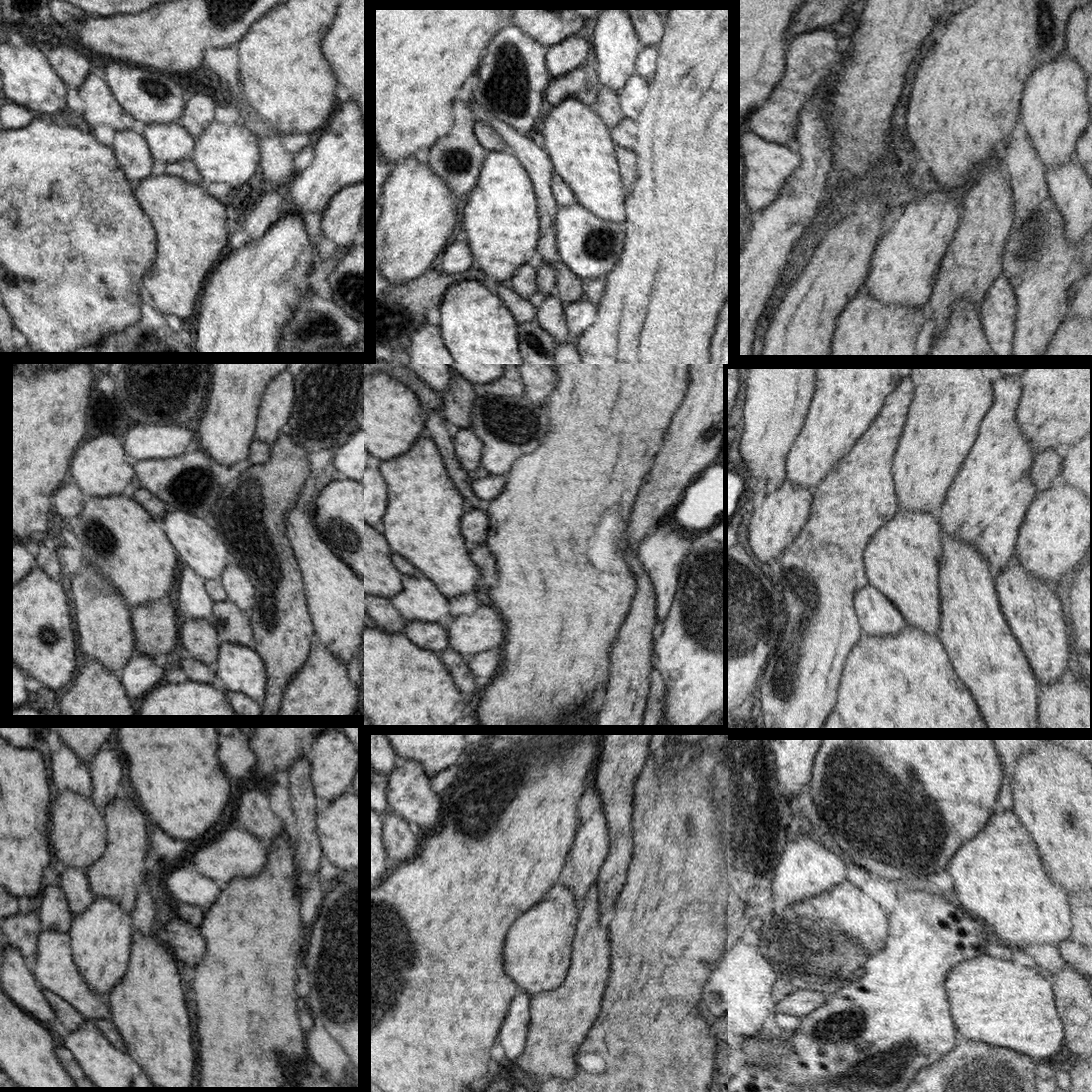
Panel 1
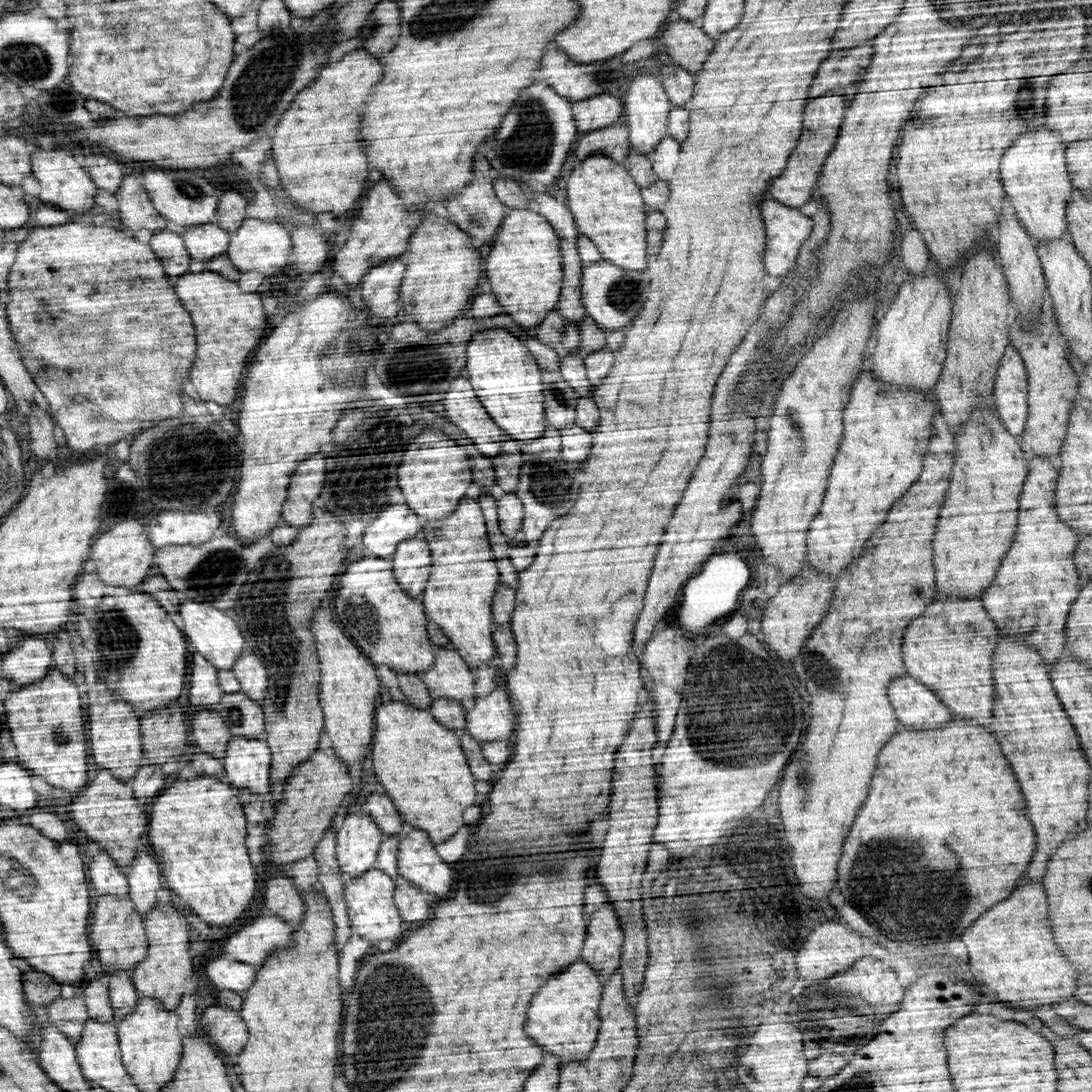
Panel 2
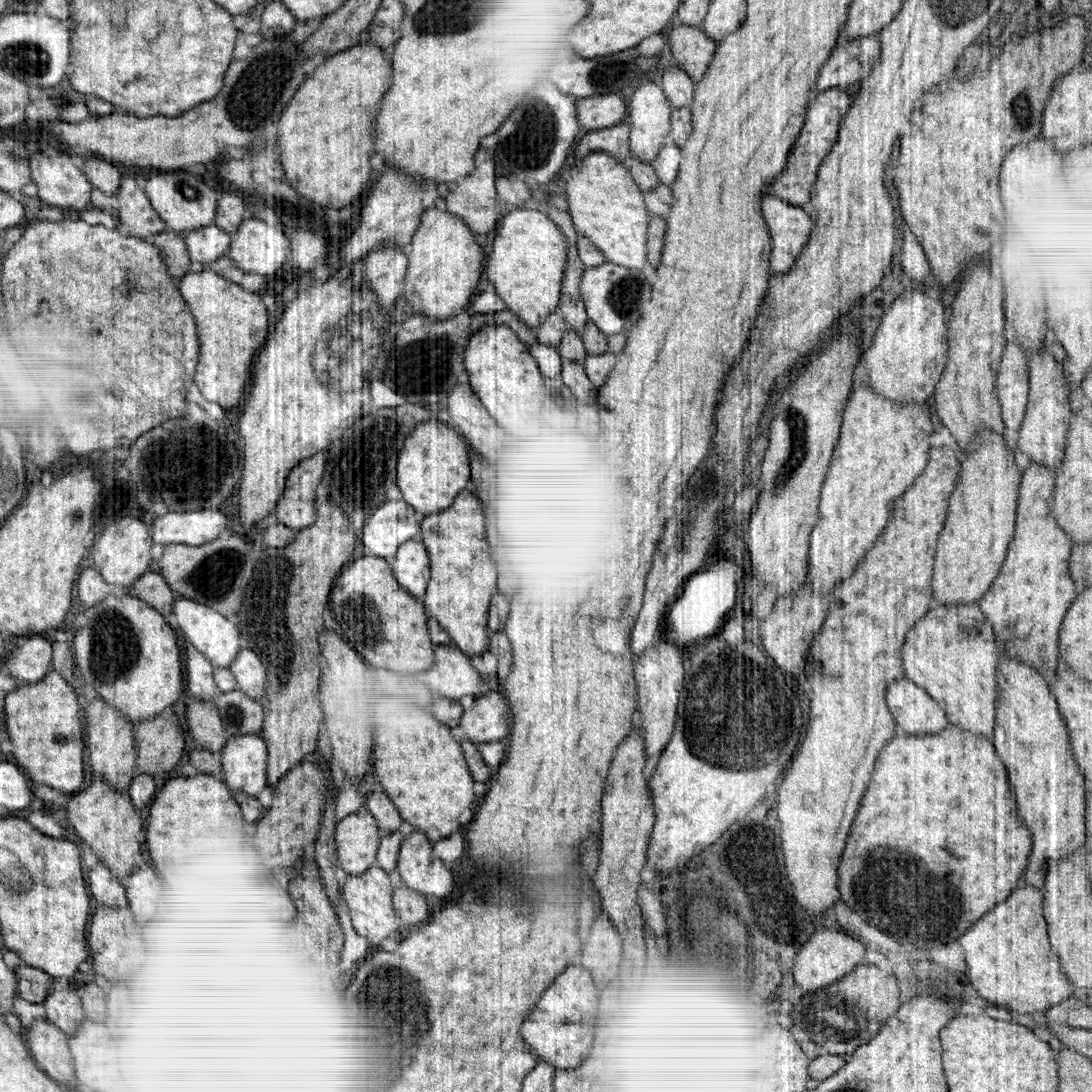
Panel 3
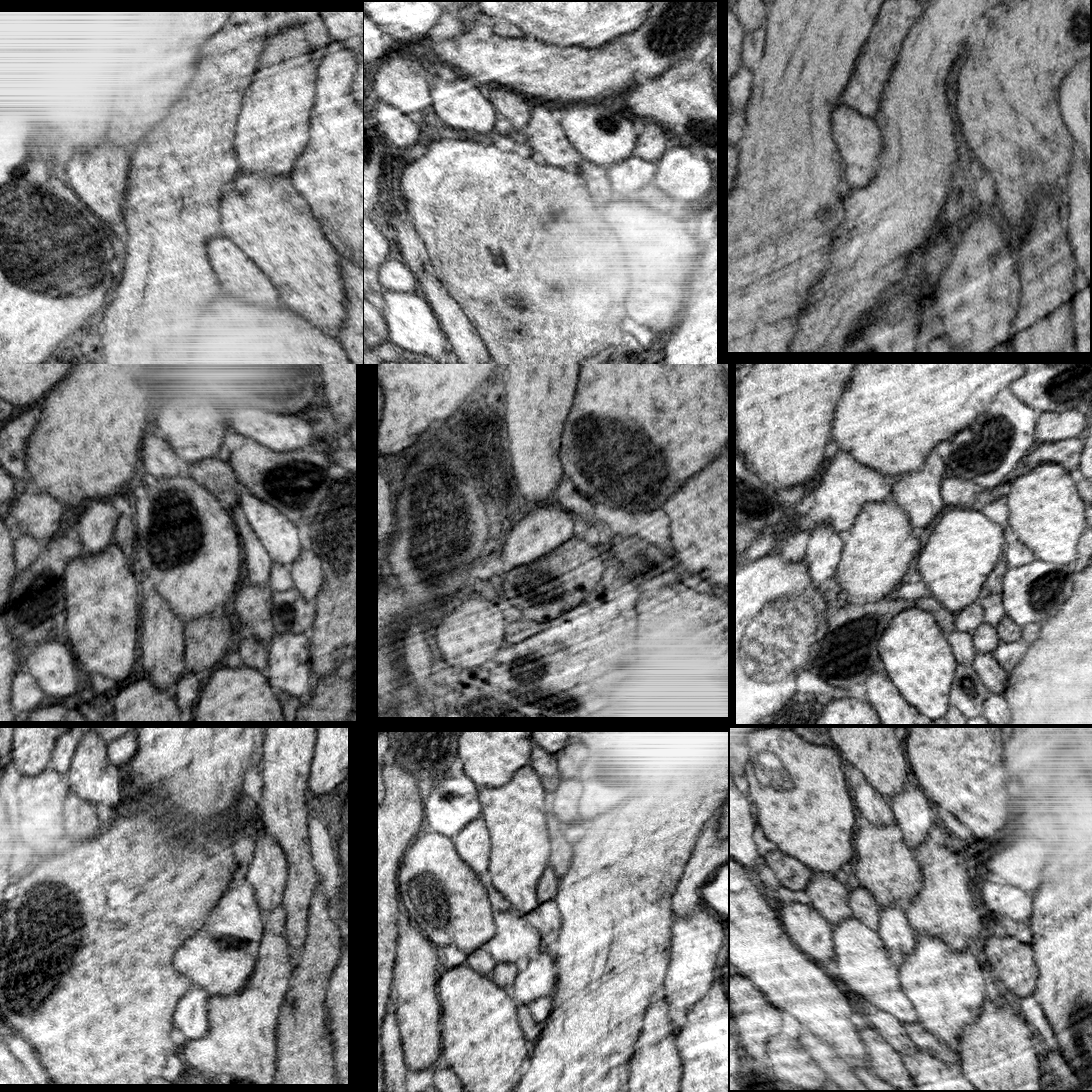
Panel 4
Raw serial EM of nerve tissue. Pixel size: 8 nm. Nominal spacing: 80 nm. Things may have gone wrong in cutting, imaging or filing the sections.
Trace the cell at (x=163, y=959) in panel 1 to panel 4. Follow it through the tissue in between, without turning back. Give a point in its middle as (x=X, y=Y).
(x=998, y=1058)

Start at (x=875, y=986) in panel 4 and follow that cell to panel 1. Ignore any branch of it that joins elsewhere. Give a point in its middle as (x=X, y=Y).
(x=55, y=967)

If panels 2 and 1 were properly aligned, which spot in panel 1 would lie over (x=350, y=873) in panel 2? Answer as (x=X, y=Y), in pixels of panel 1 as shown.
(x=322, y=793)

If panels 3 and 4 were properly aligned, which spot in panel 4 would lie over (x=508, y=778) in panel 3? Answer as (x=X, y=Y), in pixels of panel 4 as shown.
(x=555, y=1031)

